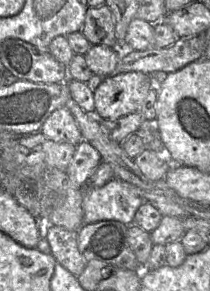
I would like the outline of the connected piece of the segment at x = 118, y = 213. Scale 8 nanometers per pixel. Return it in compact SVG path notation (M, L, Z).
M114 177L102 187L92 187L87 183L87 186L83 189L83 224L105 220L119 221L127 226L135 224L136 211L144 202L140 196L140 190L139 187L117 177Z

